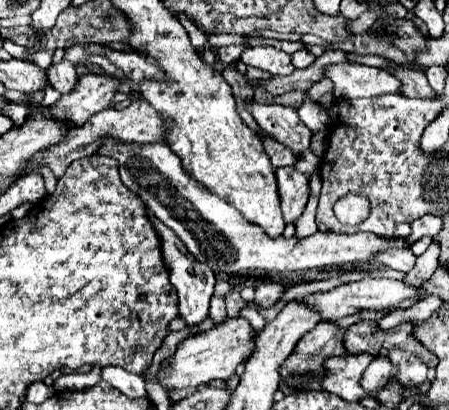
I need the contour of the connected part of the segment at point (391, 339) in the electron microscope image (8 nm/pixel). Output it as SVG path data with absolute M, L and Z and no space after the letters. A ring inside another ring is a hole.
M403 322L391 330L391 334L387 335L385 345L387 348L397 346L406 349L417 355L425 353L424 347L413 336L414 325L410 322Z

